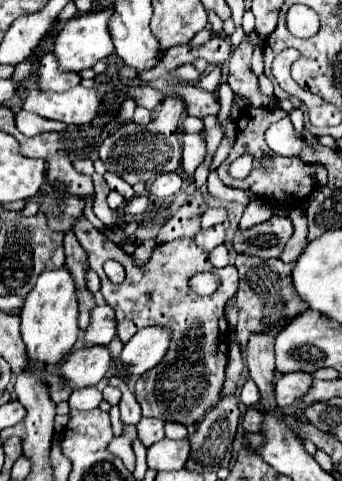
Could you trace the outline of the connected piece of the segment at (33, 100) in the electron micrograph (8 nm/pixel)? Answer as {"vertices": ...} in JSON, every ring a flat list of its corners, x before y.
{"vertices":[[76,86,68,92,32,90,22,104,22,110,34,112,48,120,60,120,68,126,84,126,100,112,100,100,94,88]]}

